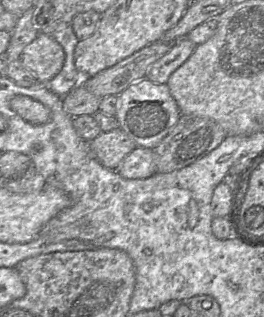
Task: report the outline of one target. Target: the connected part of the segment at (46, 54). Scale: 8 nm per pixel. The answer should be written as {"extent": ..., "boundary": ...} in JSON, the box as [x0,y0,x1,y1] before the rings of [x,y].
{"extent":[19,33,65,83],"boundary":[[[38,33],[35,39],[25,46],[19,59],[39,82],[47,83],[61,71],[65,54],[52,35]]]}

